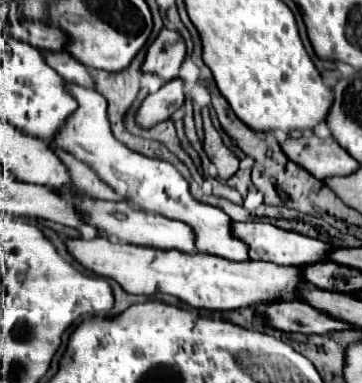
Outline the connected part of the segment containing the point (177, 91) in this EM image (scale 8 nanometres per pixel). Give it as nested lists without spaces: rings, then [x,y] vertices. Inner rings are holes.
[[[179,78],[165,82],[155,94],[149,94],[143,104],[139,106],[137,114],[135,114],[135,122],[141,128],[151,128],[157,122],[167,120],[177,108],[181,108],[185,100],[183,94],[183,82]]]

